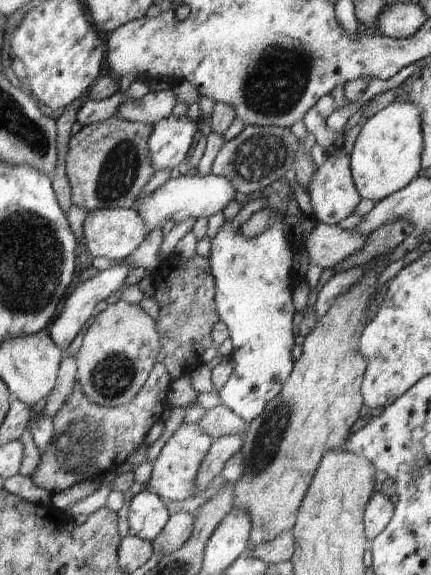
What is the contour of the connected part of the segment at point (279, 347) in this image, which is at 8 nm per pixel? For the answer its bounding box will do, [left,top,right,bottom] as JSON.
[210,213,301,421]

